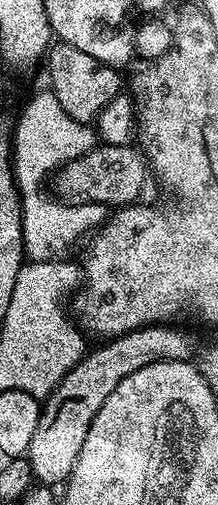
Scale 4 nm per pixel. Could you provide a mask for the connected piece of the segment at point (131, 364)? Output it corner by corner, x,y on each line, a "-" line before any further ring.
153,326
151,328
139,328
133,332
127,332
121,336
111,337
101,348
89,351
79,363
62,378
59,386
43,401
40,410
40,420
36,423
34,434
28,440
28,451
26,457
32,471
33,481
40,486
60,486
68,479
72,472
72,466
85,441
86,430
90,428
90,422
94,420
94,414
102,408
102,402
110,398
110,394
122,382
122,378
130,378
134,370
142,370
142,366
150,366
154,362
163,360
187,360
191,359
190,340
184,334
177,334
174,328

